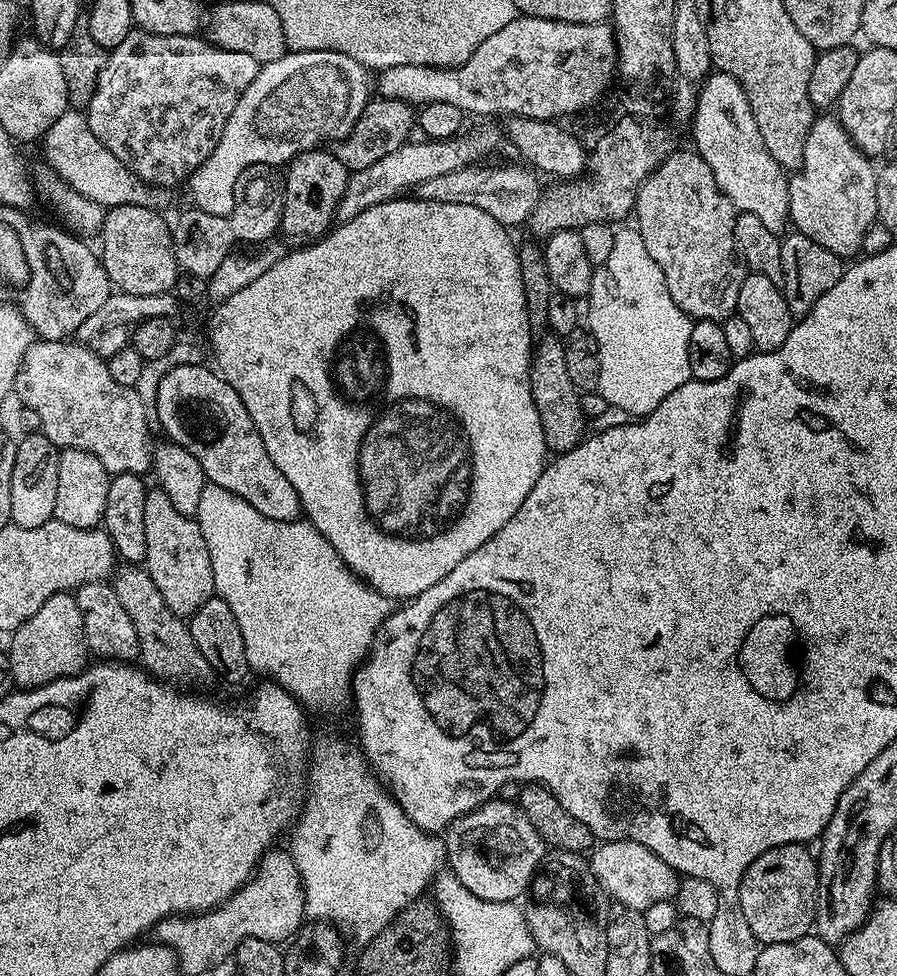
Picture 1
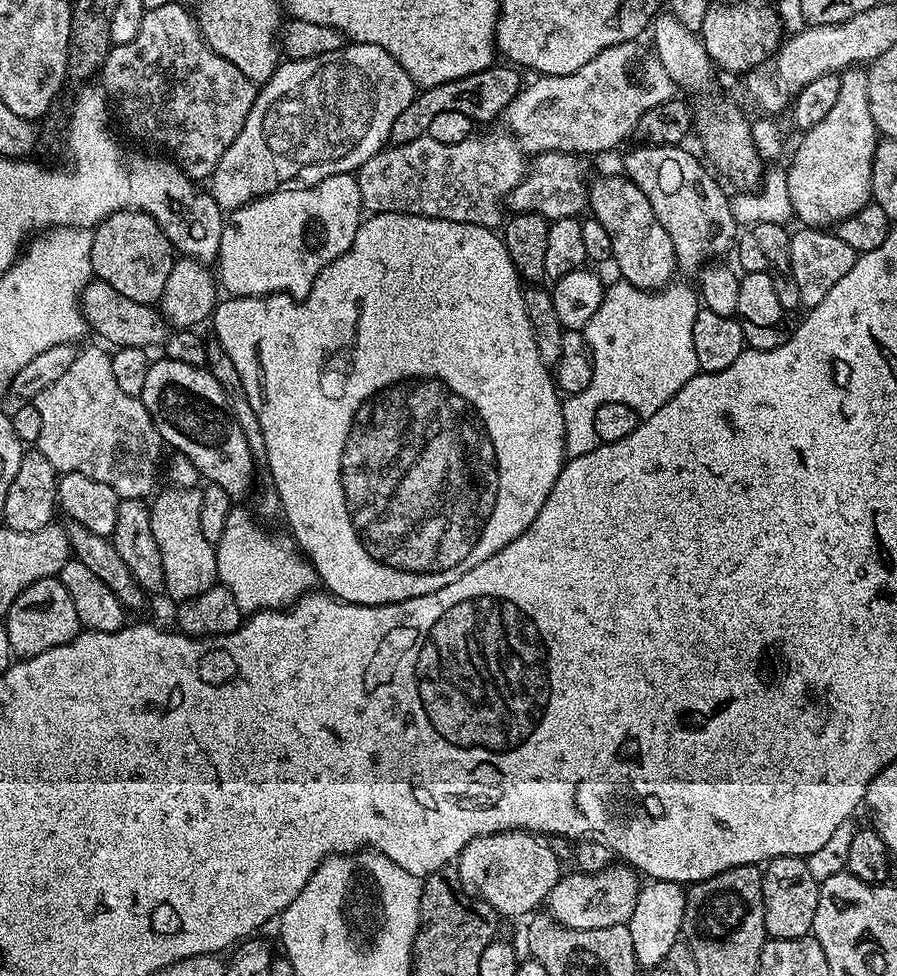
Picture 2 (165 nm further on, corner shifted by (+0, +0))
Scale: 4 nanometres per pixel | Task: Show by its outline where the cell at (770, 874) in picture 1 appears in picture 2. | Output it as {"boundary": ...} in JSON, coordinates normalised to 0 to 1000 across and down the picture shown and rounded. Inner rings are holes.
{"boundary":[[[864,877],[849,889],[849,920],[852,921],[852,952],[863,963],[894,961],[907,949],[907,932],[912,932],[914,902],[905,894],[894,877]]]}

